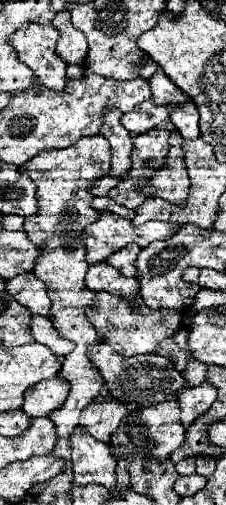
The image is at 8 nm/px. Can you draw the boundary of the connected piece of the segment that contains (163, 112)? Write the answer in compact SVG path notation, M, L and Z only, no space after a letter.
M150 98L144 104L140 104L136 110L132 110L130 114L124 114L122 124L124 128L128 128L128 132L136 132L136 134L142 134L160 126L172 128L170 114L168 114L170 108L172 106L156 106L154 100Z

